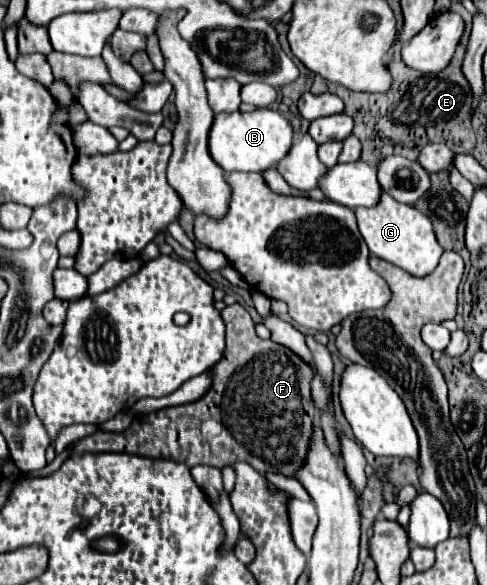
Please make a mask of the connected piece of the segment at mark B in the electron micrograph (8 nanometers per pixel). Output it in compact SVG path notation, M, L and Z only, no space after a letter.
M257 109L253 113L235 111L231 115L221 113L215 117L215 125L211 127L211 139L209 149L211 157L229 173L229 171L267 171L275 169L279 161L289 153L293 145L293 127L291 123L273 109Z

